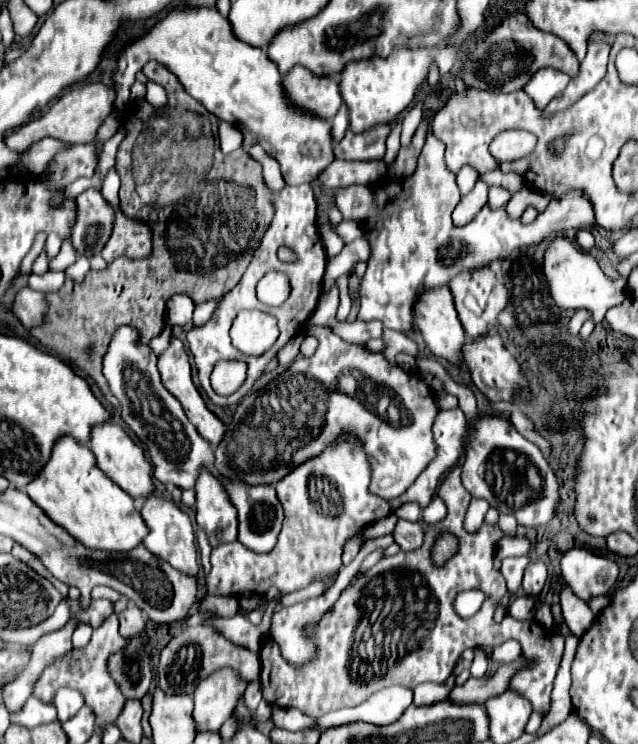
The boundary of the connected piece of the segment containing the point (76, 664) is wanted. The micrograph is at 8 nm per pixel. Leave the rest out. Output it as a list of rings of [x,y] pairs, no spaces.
[[[111,614],[99,628],[93,630],[93,636],[85,648],[71,648],[69,652],[57,656],[51,664],[45,666],[45,670],[41,672],[41,676],[37,678],[37,682],[33,686],[33,694],[41,702],[51,704],[53,696],[59,688],[77,688],[85,696],[85,704],[89,704],[95,710],[97,724],[117,720],[119,712],[123,710],[125,696],[119,692],[119,686],[113,682],[113,678],[107,672],[107,658],[111,652],[119,650],[123,644],[127,644],[127,640],[123,640],[123,636],[119,636],[115,614]]]

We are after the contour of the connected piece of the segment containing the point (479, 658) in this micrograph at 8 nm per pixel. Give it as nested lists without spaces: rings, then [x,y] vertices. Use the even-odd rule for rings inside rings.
[[[477,648],[475,660],[473,660],[473,664],[471,664],[471,676],[475,676],[475,678],[481,678],[481,676],[485,676],[485,672],[487,672],[487,666],[489,666],[489,660],[487,660],[485,652],[483,652],[481,648]]]

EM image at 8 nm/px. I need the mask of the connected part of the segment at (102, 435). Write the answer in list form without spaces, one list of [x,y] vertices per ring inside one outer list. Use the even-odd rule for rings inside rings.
[[[99,424],[93,428],[91,432],[91,442],[89,448],[93,450],[93,454],[97,456],[97,466],[115,482],[119,484],[129,496],[133,498],[149,498],[155,492],[155,484],[153,484],[153,468],[149,464],[149,460],[143,454],[143,448],[137,446],[131,436],[127,436],[127,432],[117,426],[117,424]]]

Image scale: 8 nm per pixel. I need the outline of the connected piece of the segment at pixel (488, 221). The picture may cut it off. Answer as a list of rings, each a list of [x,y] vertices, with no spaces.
[[[429,134],[427,144],[423,146],[423,152],[419,156],[417,170],[405,178],[405,182],[399,184],[387,184],[371,194],[371,186],[349,186],[337,190],[337,208],[343,214],[345,220],[365,220],[367,238],[371,242],[371,258],[367,262],[367,272],[361,280],[361,310],[359,318],[379,320],[385,328],[401,330],[405,334],[411,334],[415,330],[413,324],[413,306],[421,292],[447,286],[451,278],[455,278],[461,272],[473,272],[479,268],[491,266],[495,260],[505,260],[513,254],[513,250],[527,248],[527,246],[539,246],[547,240],[555,240],[569,228],[579,228],[579,224],[593,224],[593,206],[581,192],[567,192],[559,198],[553,198],[545,212],[541,212],[529,226],[519,226],[519,220],[511,220],[503,208],[491,210],[485,206],[473,222],[467,226],[455,226],[452,220],[452,212],[461,199],[459,188],[455,181],[455,174],[445,166],[445,148],[443,144]]]

